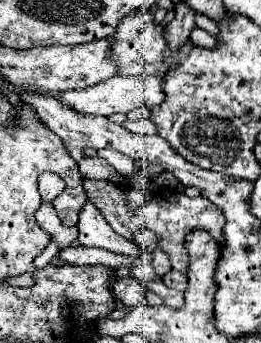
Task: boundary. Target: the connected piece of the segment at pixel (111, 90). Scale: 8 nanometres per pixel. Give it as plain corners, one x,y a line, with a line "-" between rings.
140,74
140,76
114,76
102,84
84,88
84,90
70,90
60,94
60,102
66,104
68,108
82,112
82,114
100,114
100,116
110,116
114,112
128,112
140,106
146,106
148,110
154,110
156,106
162,104
162,98
166,96
162,92
164,78
160,76
150,76
150,74

